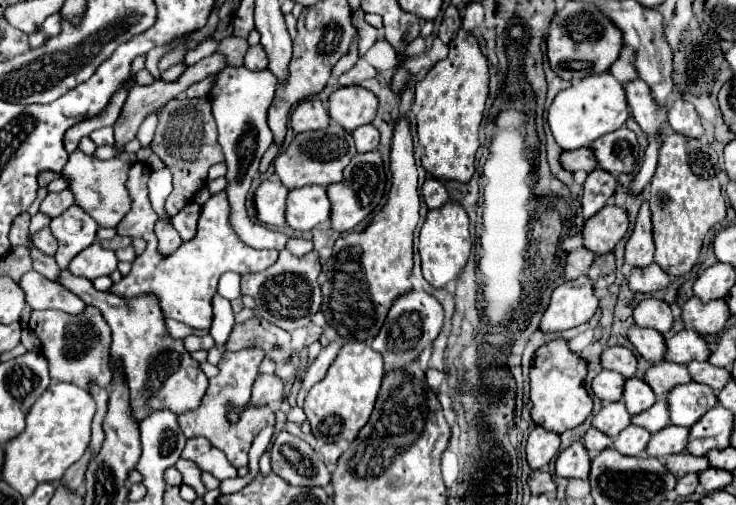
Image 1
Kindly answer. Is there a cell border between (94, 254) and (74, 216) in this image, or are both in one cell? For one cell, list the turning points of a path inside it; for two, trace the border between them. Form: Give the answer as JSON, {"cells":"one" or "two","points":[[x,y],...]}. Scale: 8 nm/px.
{"cells":"two","points":[[68,270],[70,262],[84,248],[88,248],[90,244],[96,241]]}

